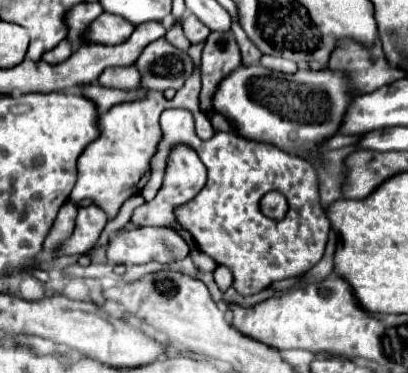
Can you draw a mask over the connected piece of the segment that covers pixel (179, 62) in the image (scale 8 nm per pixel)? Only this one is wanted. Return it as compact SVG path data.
M159 38L141 52L135 68L141 74L143 90L163 92L167 88L179 90L195 66L187 52L169 44L167 38Z

